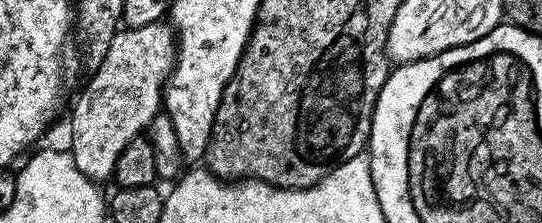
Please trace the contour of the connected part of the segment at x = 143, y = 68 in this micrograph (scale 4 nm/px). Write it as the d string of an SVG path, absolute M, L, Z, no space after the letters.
M157 21L144 27L122 27L115 33L108 47L108 55L93 70L86 90L78 97L74 105L74 114L70 117L70 133L74 136L72 156L76 167L95 183L113 178L116 159L120 159L120 151L132 143L132 139L143 136L149 130L154 116L164 105L166 79L174 69L176 56L176 34L169 24Z

